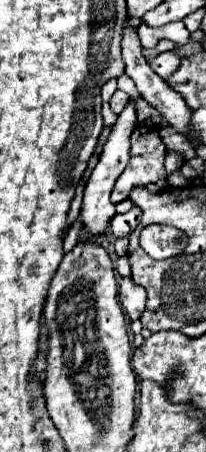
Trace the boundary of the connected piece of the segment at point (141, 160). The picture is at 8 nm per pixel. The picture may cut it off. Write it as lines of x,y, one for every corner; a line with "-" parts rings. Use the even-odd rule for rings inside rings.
136,127
132,131
130,163
112,189
114,203
124,201
134,187
144,187
148,183
154,183
158,187
166,185
166,177
168,177
164,169
166,147
160,135
156,135
156,131
152,133
142,133
142,131
144,131
142,127

